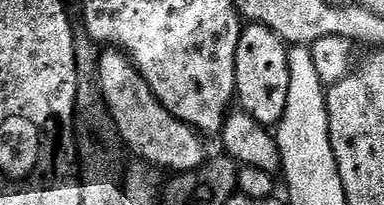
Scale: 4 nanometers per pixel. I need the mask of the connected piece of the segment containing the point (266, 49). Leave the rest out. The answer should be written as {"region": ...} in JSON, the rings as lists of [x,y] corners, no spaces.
{"region":[[[260,22],[244,25],[237,40],[237,60],[235,61],[235,92],[238,105],[257,124],[268,128],[278,127],[285,116],[289,100],[289,56],[288,43],[273,28]]]}

